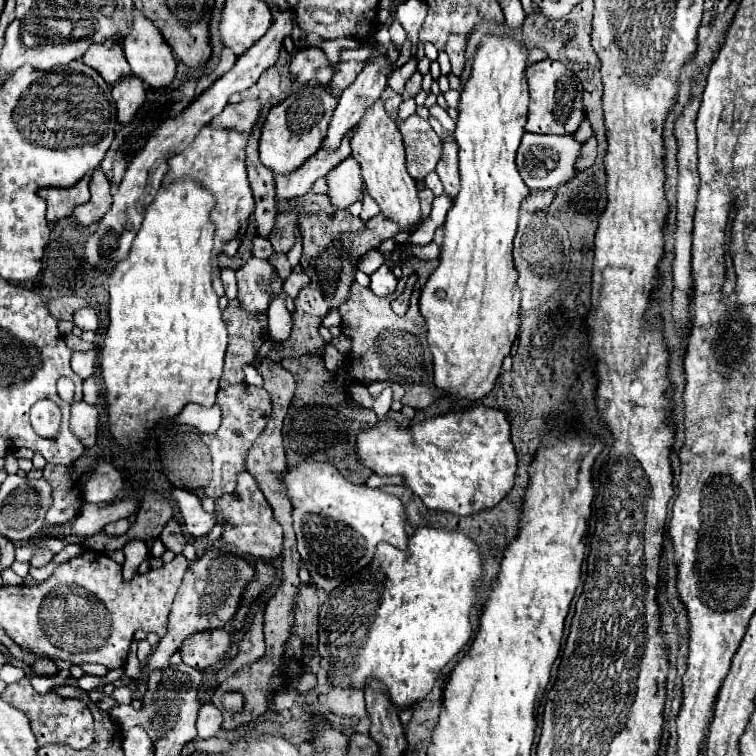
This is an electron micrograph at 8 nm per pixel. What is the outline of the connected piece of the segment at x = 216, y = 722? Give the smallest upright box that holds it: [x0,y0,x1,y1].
[196,702,222,740]

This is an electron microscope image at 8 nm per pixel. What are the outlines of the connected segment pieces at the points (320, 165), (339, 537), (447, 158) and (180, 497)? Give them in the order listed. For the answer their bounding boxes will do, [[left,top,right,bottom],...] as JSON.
[[276,128,356,200],[284,462,408,592],[436,140,460,200],[172,490,218,536]]

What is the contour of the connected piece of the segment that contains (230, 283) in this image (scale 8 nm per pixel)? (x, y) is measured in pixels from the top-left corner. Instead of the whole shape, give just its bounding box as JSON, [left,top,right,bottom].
[220,268,236,294]

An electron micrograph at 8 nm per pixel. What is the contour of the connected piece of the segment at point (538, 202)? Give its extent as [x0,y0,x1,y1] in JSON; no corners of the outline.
[522,190,556,212]

